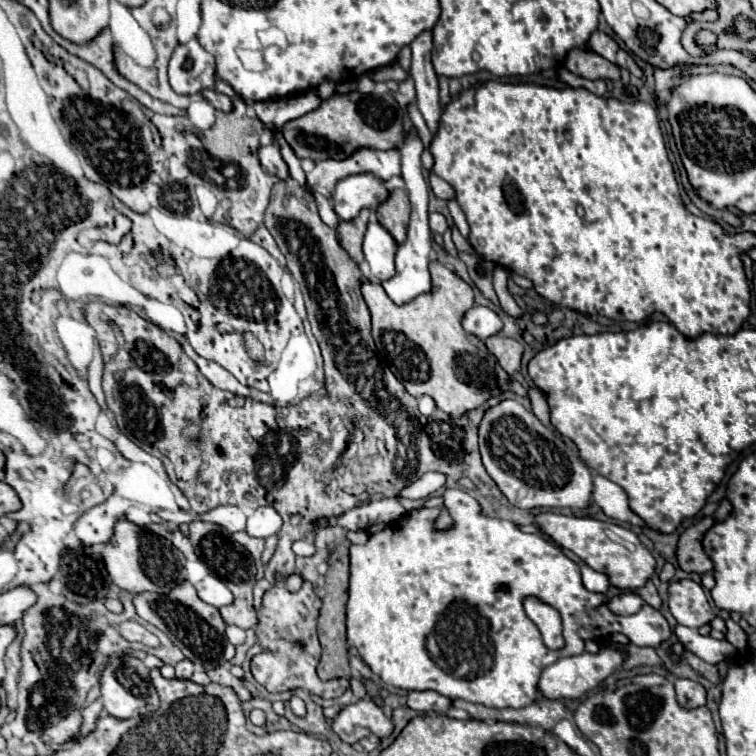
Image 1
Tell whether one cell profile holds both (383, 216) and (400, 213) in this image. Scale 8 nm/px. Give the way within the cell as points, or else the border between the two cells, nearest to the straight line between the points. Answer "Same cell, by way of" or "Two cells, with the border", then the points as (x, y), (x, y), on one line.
Same cell, by way of (392, 212)

